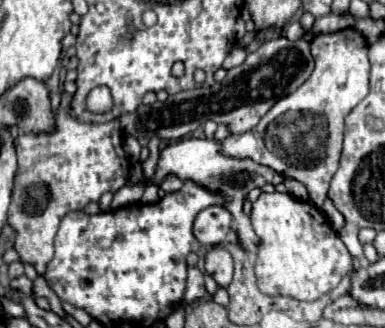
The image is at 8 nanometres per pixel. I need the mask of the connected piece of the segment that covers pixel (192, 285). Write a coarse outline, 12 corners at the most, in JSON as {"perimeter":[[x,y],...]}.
{"perimeter":[[188,267],[184,301],[194,303],[204,293],[202,271]]}

